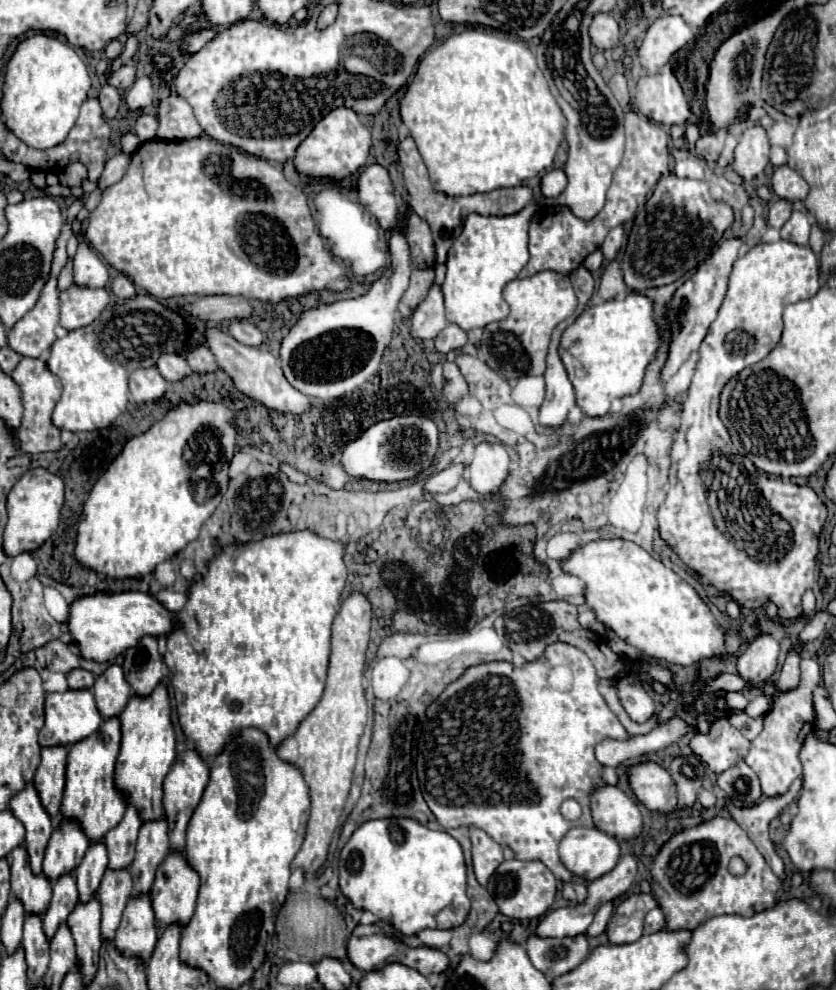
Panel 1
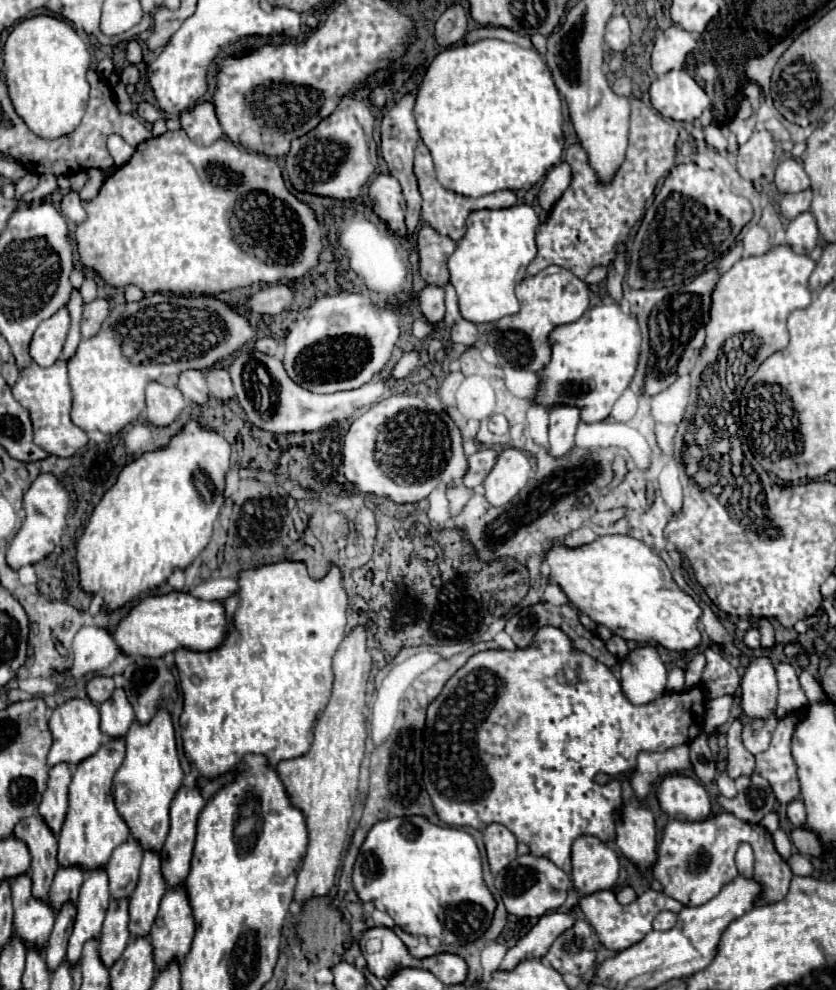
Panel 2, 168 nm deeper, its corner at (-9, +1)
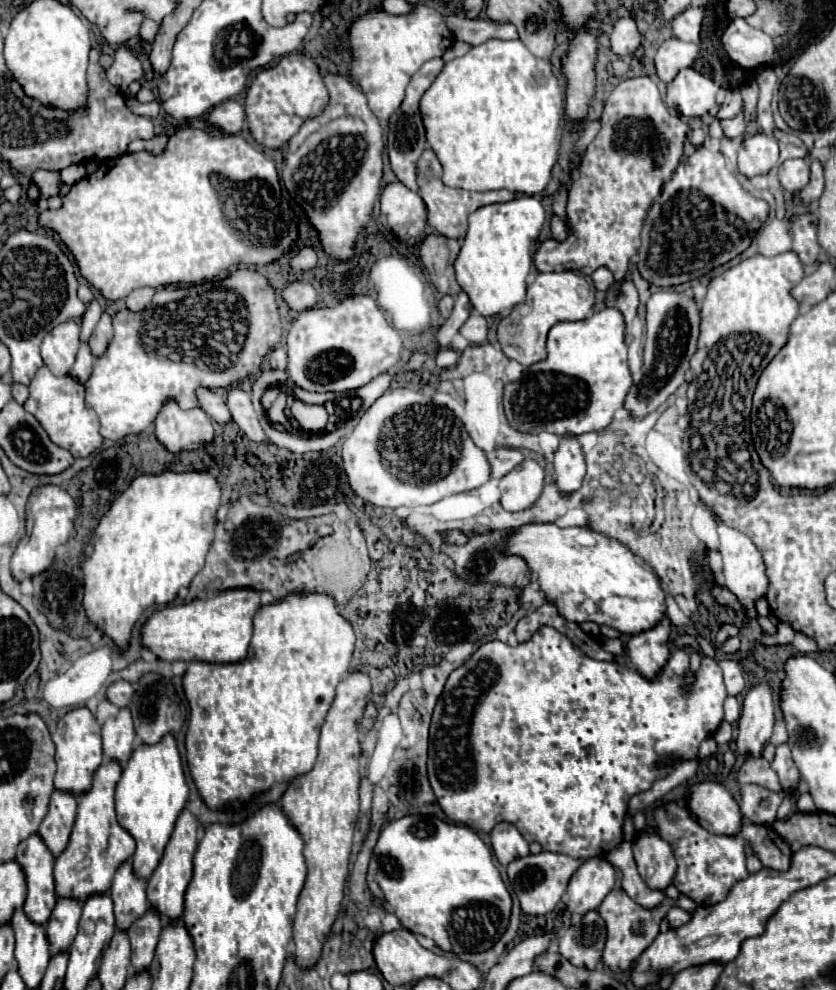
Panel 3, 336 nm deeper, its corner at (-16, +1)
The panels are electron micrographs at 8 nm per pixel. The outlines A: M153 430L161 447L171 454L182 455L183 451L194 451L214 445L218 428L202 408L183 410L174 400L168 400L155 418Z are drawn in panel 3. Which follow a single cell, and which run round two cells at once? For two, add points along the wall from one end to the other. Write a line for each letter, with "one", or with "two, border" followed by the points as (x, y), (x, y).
A: one

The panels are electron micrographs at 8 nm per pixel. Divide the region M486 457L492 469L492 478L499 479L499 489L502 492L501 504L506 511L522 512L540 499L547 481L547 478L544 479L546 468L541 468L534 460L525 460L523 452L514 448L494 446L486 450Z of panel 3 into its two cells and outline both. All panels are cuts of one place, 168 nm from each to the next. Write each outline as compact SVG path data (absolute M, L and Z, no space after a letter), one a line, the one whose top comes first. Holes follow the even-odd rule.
M494 446L486 450L486 457L491 466L491 475L494 479L503 478L512 469L522 464L525 456L521 450Z
M526 459L508 475L499 478L503 508L508 512L522 512L535 504L545 488L545 471L546 468L541 468L538 462Z

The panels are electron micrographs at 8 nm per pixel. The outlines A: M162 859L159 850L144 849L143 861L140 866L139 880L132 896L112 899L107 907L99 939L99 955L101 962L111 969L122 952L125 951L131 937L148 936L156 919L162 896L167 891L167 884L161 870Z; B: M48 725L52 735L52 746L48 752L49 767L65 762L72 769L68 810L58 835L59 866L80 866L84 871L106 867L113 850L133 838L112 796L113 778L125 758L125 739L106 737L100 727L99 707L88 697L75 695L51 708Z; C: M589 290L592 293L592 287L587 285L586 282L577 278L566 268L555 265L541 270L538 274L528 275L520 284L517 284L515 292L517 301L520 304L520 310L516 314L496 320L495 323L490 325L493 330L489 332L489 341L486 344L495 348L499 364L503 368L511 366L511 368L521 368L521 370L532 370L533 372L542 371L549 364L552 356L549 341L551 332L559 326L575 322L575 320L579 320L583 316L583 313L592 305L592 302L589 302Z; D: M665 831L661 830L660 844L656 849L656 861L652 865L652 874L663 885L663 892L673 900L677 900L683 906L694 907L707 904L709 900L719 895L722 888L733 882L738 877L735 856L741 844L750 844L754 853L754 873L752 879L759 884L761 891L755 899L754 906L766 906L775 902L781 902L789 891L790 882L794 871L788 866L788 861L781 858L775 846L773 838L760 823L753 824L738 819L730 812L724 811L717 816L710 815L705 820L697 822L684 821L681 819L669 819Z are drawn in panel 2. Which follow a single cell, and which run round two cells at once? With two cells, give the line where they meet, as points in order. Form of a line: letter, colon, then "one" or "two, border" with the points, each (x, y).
A: two, border (129, 899), (128, 930), (132, 936)
B: two, border (107, 738), (95, 752), (71, 766)
C: one
D: one

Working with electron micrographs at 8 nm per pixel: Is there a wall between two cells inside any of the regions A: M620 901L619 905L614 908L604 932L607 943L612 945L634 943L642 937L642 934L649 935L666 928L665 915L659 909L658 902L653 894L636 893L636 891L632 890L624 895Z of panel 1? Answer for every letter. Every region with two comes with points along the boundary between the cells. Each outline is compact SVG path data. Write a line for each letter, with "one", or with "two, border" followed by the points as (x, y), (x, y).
A: two, border (658, 907), (655, 906), (644, 917), (643, 933)

